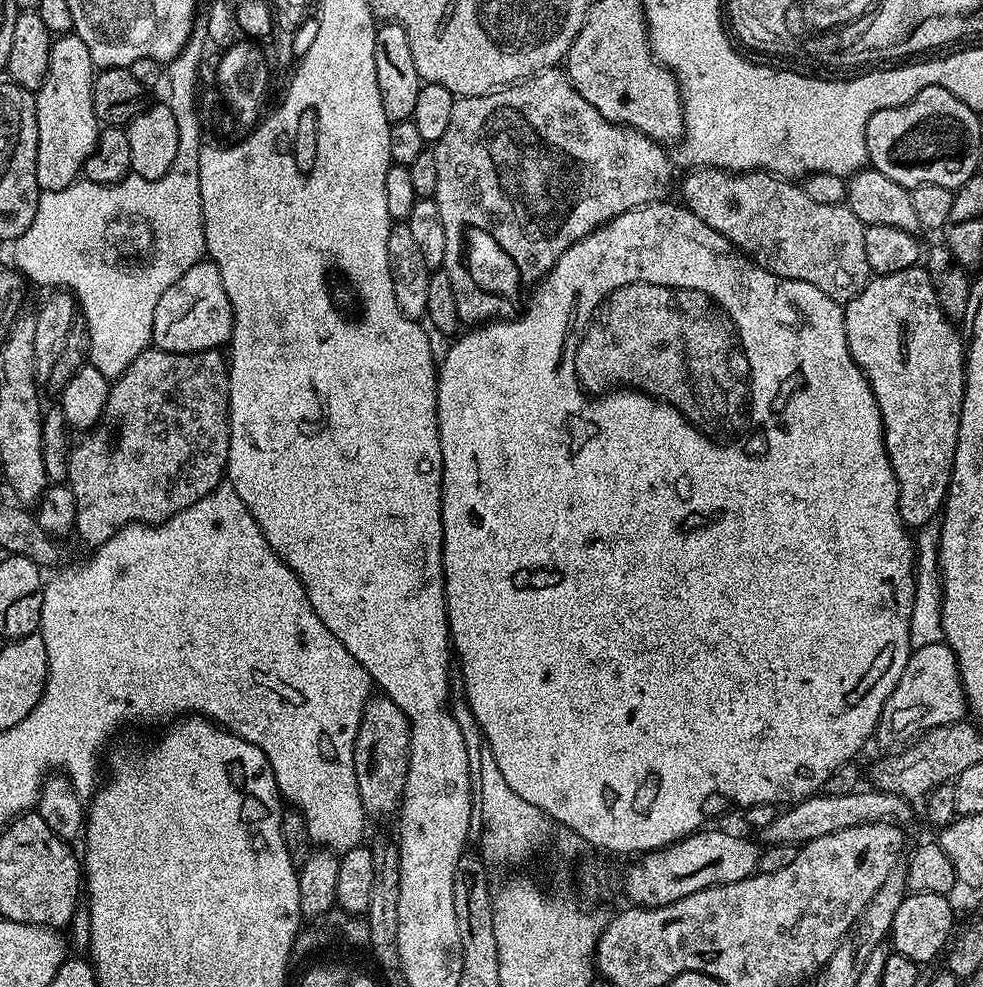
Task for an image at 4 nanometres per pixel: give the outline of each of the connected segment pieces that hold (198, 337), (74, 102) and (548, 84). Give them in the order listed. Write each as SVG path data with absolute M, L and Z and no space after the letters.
M201 259L158 298L152 344L163 352L211 352L223 349L231 339L232 307L230 298L226 298L226 286L222 286L220 267L211 259Z
M60 34L52 41L46 82L34 93L38 118L36 173L41 192L57 192L75 184L96 145L102 127L94 114L94 65L86 42L75 34Z
M559 67L537 72L527 80L497 87L496 91L481 96L459 97L450 114L446 134L442 134L442 138L435 141L434 151L438 162L438 186L434 199L438 206L438 214L442 214L442 230L446 230L446 254L442 268L448 273L450 286L454 286L454 302L458 302L458 318L464 326L479 326L485 322L515 317L521 311L522 301L529 289L547 276L567 248L574 246L616 216L626 214L635 208L642 208L645 204L667 201L668 191L671 188L673 191L674 188L672 160L664 153L667 152L665 145L625 125L612 124L606 118L602 118L602 114L598 114L598 110L594 110L594 106L590 106L590 102L586 102L586 98L582 98L578 90L574 90L567 71Z

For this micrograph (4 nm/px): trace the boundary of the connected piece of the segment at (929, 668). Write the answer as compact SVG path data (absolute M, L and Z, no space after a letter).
M943 642L922 646L909 655L892 699L885 702L880 721L876 723L874 740L884 750L892 750L907 745L931 728L963 721L965 716L964 687L960 685L960 671L954 654Z

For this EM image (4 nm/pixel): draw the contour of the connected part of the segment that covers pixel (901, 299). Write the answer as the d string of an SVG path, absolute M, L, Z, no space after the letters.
M923 267L907 268L898 270L894 274L885 276L873 275L867 286L860 291L854 299L843 305L844 321L846 322L846 342L854 362L863 370L868 377L868 385L872 387L874 398L878 402L878 410L884 427L884 445L886 454L890 458L890 466L896 475L896 481L900 487L900 517L909 530L919 530L925 525L931 525L943 509L948 495L948 483L952 481L952 463L956 453L958 442L958 430L960 429L960 415L962 414L962 402L964 401L964 369L966 367L966 344L956 333L957 325L948 319L947 314L936 297L936 291L932 285L932 279L928 277Z

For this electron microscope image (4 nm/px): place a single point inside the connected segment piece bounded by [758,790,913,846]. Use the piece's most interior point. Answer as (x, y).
(818, 815)

